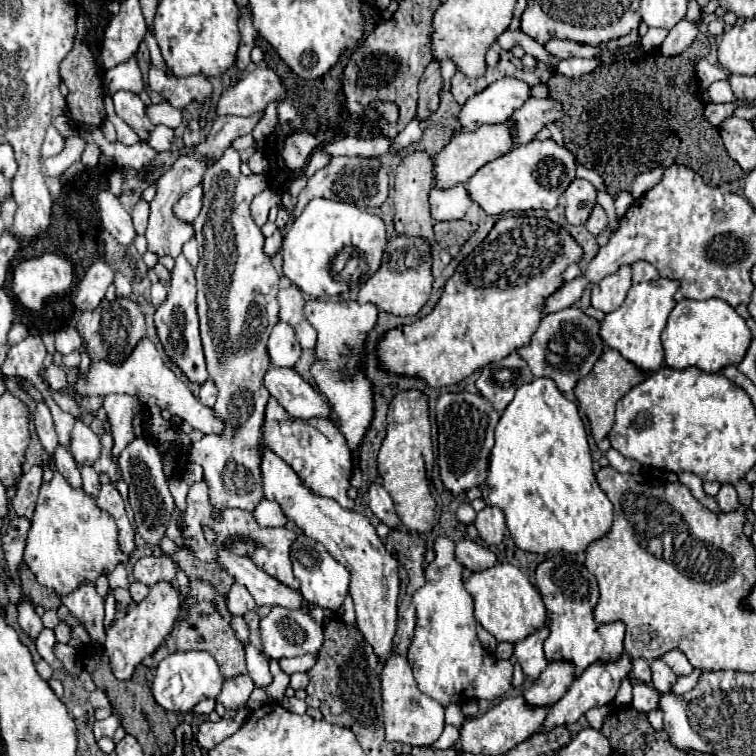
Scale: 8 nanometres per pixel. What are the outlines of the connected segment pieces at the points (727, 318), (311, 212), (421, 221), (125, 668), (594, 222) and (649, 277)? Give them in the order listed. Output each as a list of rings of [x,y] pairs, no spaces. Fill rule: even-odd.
[[[683,299],[669,315],[667,327],[661,333],[665,349],[665,365],[671,369],[697,367],[705,373],[721,373],[727,365],[739,365],[751,343],[751,331],[745,319],[721,299],[691,301]]]
[[[313,199],[303,209],[303,213],[293,221],[291,229],[285,233],[283,247],[281,247],[283,275],[311,299],[341,295],[349,289],[349,285],[335,283],[335,279],[329,275],[329,265],[331,265],[331,259],[347,245],[357,247],[369,263],[367,271],[359,277],[359,285],[363,285],[379,269],[383,251],[387,247],[387,235],[385,235],[383,221],[377,215],[361,211],[359,207],[349,205],[349,203]]]
[[[413,151],[403,157],[403,161],[397,167],[395,175],[395,231],[401,235],[413,235],[413,237],[423,237],[431,245],[433,241],[433,225],[435,219],[431,219],[429,213],[429,191],[433,187],[433,159],[427,151]]]
[[[155,583],[151,587],[147,599],[137,603],[127,611],[123,619],[117,619],[113,627],[107,631],[107,641],[105,641],[105,653],[109,657],[111,669],[117,679],[129,681],[131,675],[135,673],[135,667],[143,663],[145,657],[151,657],[169,637],[177,615],[179,615],[179,593],[169,585],[169,583]]]
[[[599,203],[593,205],[591,215],[589,215],[585,227],[587,227],[589,233],[593,233],[593,235],[597,235],[599,231],[603,231],[603,227],[607,227],[607,215],[605,215],[605,211],[603,211],[603,207],[601,207]]]
[[[637,261],[633,265],[633,283],[641,283],[641,281],[655,281],[659,277],[657,269],[647,263],[647,261]]]

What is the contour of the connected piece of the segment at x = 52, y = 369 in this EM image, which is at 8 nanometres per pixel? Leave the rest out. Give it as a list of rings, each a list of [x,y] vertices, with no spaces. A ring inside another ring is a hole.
[[[51,363],[45,367],[45,373],[43,373],[45,381],[49,383],[51,389],[59,391],[59,387],[63,387],[63,383],[67,383],[67,377],[65,377],[65,369],[57,363]]]

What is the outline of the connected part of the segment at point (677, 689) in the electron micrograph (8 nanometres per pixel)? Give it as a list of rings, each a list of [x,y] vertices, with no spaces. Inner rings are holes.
[[[694,669],[691,675],[678,677],[671,691],[676,695],[680,695],[692,690],[696,686],[701,673],[702,671],[700,669]]]

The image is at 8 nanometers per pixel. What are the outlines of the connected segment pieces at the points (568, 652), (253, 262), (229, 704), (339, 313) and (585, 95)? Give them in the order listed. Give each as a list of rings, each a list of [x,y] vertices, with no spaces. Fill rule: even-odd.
[[[553,555],[537,567],[537,587],[547,607],[549,637],[545,641],[545,657],[553,661],[569,661],[575,665],[575,677],[579,677],[591,663],[615,663],[623,655],[623,623],[597,625],[593,621],[593,609],[599,601],[599,587],[595,575],[575,555]]]
[[[227,149],[223,157],[205,171],[201,181],[203,209],[193,221],[199,243],[197,305],[201,339],[209,377],[219,389],[213,409],[227,427],[223,437],[205,435],[199,443],[191,443],[187,455],[203,467],[203,479],[211,487],[211,503],[217,507],[253,511],[263,499],[259,455],[263,447],[263,411],[269,399],[263,375],[271,367],[267,339],[271,327],[279,321],[279,275],[271,259],[263,253],[265,237],[249,213],[251,199],[267,189],[267,181],[263,175],[241,175],[239,165],[239,153]]]
[[[237,675],[231,679],[225,679],[221,693],[217,695],[217,703],[221,703],[225,709],[241,709],[245,707],[249,695],[253,691],[253,681],[247,675]]]
[[[307,301],[305,315],[307,321],[317,329],[317,363],[313,363],[311,373],[317,381],[319,391],[331,403],[339,423],[343,423],[343,435],[351,447],[357,451],[365,431],[373,419],[373,391],[367,377],[359,371],[363,361],[363,339],[365,333],[377,323],[377,307],[373,303],[357,301]]]
[[[701,31],[693,45],[675,57],[647,53],[635,61],[599,65],[581,77],[553,73],[547,79],[551,97],[563,105],[563,115],[555,125],[561,129],[567,149],[579,163],[603,177],[613,199],[621,191],[631,191],[639,173],[663,165],[685,165],[713,187],[745,177],[745,171],[727,155],[719,129],[703,117],[705,105],[695,99],[697,81],[695,93],[691,91],[695,65],[709,55],[709,49],[709,37]]]

